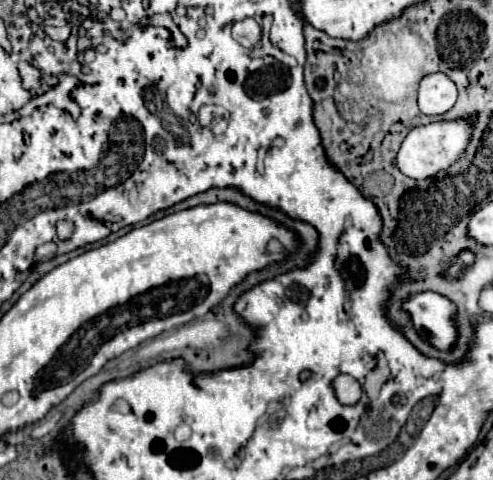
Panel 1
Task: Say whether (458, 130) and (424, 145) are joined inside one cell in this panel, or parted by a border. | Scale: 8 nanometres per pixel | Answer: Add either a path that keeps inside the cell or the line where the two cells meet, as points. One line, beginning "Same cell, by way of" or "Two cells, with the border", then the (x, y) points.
Same cell, by way of (436, 134)

